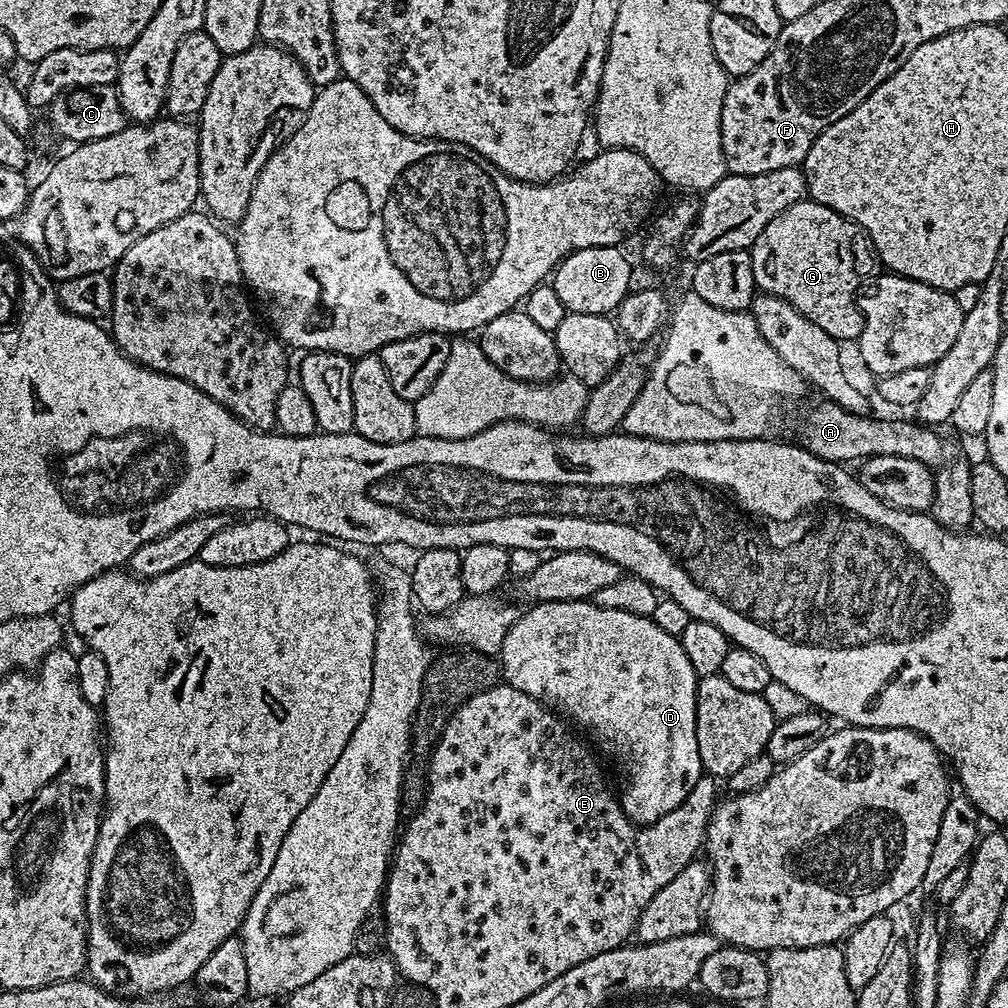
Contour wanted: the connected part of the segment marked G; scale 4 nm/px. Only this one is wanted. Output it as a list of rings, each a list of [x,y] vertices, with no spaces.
[[[805,198],[790,206],[790,210],[782,210],[782,214],[778,214],[778,218],[774,218],[774,222],[770,222],[766,230],[762,230],[762,234],[758,234],[750,251],[754,266],[754,282],[759,291],[769,292],[790,302],[794,310],[810,318],[813,328],[826,330],[826,334],[830,334],[835,340],[859,341],[864,316],[856,304],[856,291],[860,289],[865,278],[873,275],[872,267],[877,267],[878,264],[872,251],[872,239],[864,233],[864,229],[816,200]]]

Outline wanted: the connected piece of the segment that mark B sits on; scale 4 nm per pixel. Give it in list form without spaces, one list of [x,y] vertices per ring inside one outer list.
[[[619,247],[587,248],[572,252],[556,265],[550,283],[554,290],[558,290],[558,298],[562,298],[565,310],[599,316],[615,313],[633,287],[632,264],[620,251]]]

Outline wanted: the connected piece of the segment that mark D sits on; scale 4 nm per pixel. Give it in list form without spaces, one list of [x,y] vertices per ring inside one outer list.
[[[592,600],[533,603],[529,608],[532,609],[525,616],[524,613],[517,615],[514,626],[510,626],[510,630],[500,647],[498,663],[503,679],[512,688],[522,690],[530,698],[543,704],[545,708],[567,718],[573,725],[576,723],[577,729],[585,728],[589,736],[587,739],[597,749],[600,747],[602,751],[609,752],[620,763],[621,770],[628,775],[628,792],[619,793],[618,799],[620,807],[632,819],[633,824],[637,826],[653,824],[666,818],[666,814],[678,810],[678,806],[682,806],[682,802],[694,790],[694,786],[700,781],[702,775],[700,755],[698,754],[698,738],[696,737],[696,682],[698,677],[694,666],[690,666],[690,658],[686,658],[686,650],[682,650],[679,639],[666,634],[666,630],[658,630],[656,623],[647,616],[624,612],[622,609],[603,608],[593,603]]]

